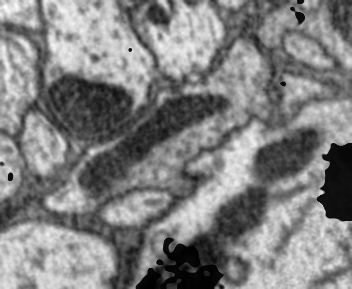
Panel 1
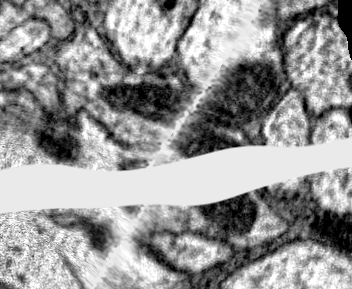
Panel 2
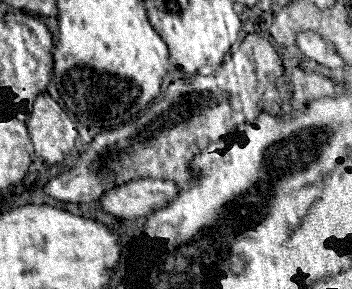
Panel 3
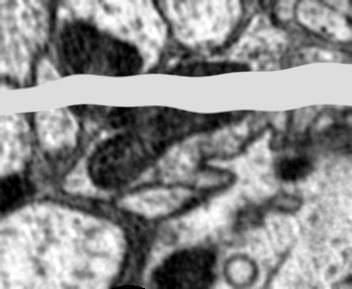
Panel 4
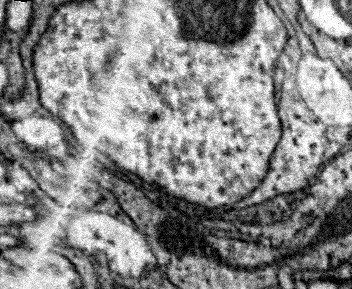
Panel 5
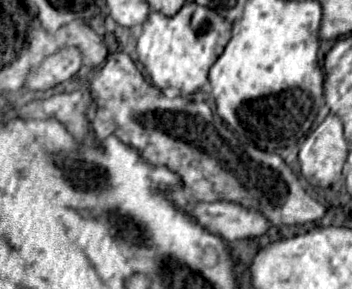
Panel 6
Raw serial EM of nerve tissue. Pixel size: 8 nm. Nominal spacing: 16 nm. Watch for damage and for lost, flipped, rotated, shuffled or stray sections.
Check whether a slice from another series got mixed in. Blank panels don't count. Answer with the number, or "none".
5

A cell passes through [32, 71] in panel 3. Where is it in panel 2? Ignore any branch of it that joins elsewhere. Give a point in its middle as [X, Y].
[320, 57]

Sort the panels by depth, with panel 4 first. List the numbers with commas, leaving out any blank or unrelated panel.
4, 2, 6, 1, 3

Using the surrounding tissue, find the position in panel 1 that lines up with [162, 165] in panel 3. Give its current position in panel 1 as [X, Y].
[155, 174]

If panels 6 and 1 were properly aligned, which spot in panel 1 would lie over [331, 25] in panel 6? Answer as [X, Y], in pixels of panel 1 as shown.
[30, 17]

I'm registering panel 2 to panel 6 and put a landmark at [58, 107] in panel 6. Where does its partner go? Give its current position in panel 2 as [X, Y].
[27, 77]

